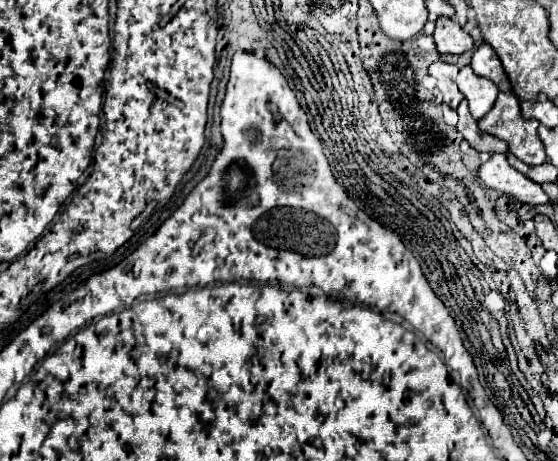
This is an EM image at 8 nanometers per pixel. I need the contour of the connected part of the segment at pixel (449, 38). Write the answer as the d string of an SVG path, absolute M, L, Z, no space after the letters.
M438 18L434 30L434 42L440 54L464 54L474 48L472 36L452 18Z

